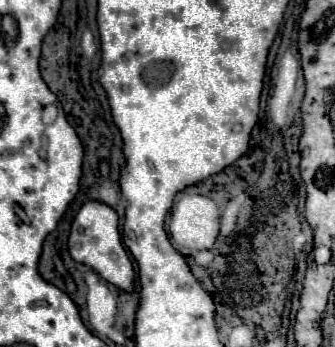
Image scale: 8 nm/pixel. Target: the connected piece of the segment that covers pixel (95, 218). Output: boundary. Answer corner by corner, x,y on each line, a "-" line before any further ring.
87,202
71,224
69,236
69,252
77,262
87,264
95,272
99,272
109,284
115,284
121,290
133,288
133,266
121,244
119,236
119,218
113,208
103,202

